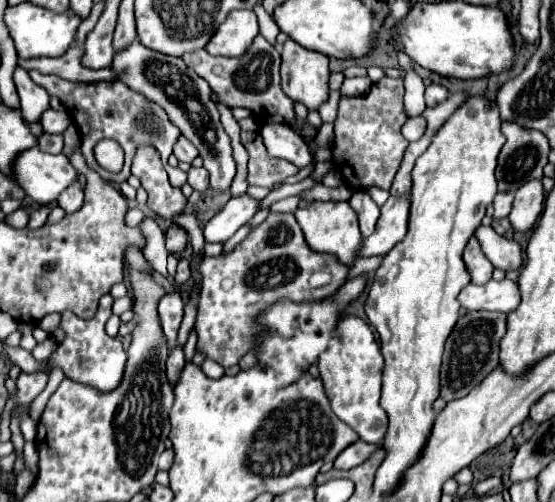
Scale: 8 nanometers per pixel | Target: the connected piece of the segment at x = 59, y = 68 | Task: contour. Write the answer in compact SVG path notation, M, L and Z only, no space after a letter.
M71 46L63 56L19 60L19 66L25 70L37 70L41 74L55 74L55 76L61 76L71 82L101 82L101 80L111 82L111 80L117 80L111 68L101 68L101 70L83 68L81 56L83 56L83 48Z

